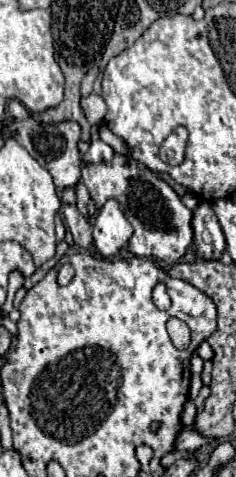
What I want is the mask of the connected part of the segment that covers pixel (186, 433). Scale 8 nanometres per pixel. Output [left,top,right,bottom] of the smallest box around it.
[174,429,214,451]

